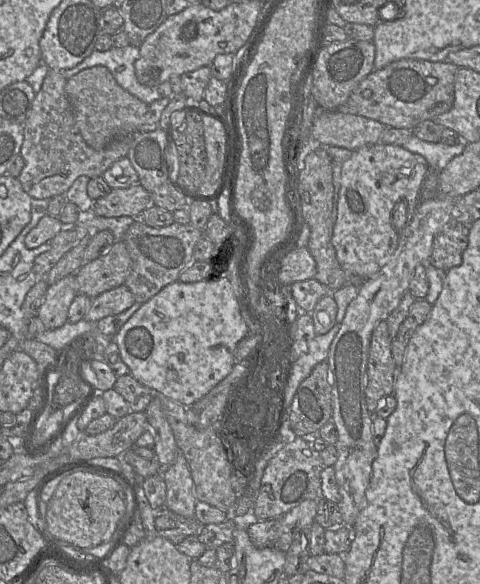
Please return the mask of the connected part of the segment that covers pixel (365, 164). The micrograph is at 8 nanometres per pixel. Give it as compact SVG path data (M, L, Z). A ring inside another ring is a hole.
M376 143L353 150L351 157L342 164L337 218L333 228L332 244L342 269L348 276L369 279L375 276L390 260L395 252L400 231L393 226L393 215L396 219L406 215L406 224L411 222L416 207L421 201L422 181L428 171L426 159L412 153L401 145Z

